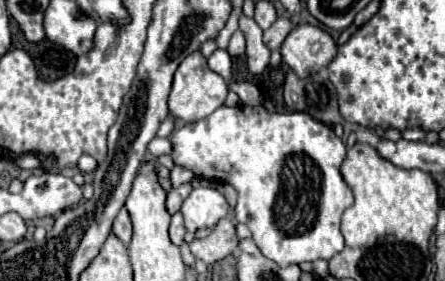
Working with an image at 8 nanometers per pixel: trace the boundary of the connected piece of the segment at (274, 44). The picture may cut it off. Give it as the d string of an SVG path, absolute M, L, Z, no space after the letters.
M277 18L275 24L271 24L265 32L263 32L263 42L269 50L279 50L281 48L281 42L285 40L285 36L289 34L291 30L291 22L287 18Z

